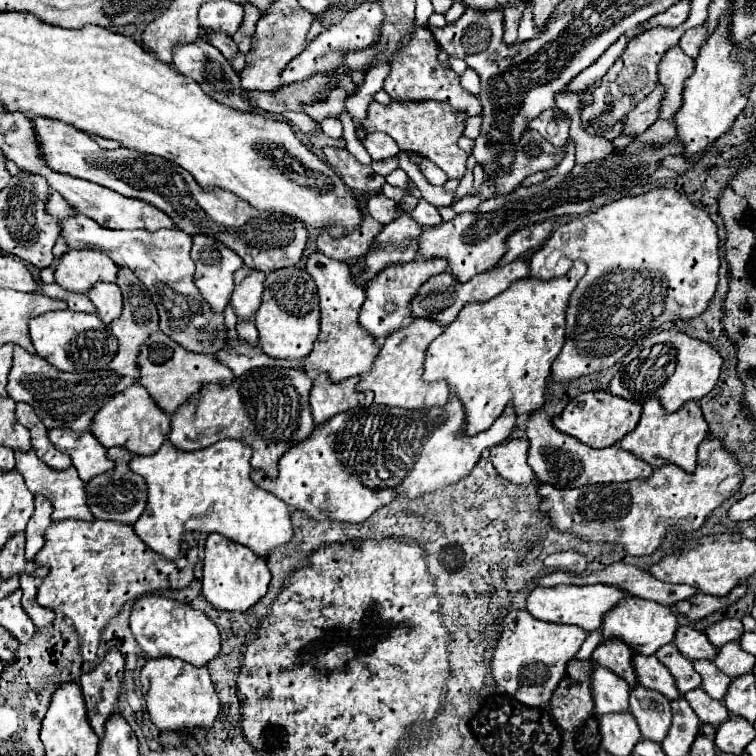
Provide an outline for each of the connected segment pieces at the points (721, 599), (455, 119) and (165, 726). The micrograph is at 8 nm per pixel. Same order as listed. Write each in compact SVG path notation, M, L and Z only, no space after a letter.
M738 584L728 596L710 596L710 594L696 594L688 600L680 600L674 604L674 610L680 612L682 616L686 616L690 622L698 622L702 618L706 618L712 612L720 612L726 610L728 606L732 606L738 598L742 598L746 594L746 584Z
M392 100L388 106L370 102L368 116L364 120L366 132L384 132L396 140L400 150L416 152L420 156L430 158L436 166L440 166L448 178L460 180L466 172L468 154L456 146L456 140L462 136L466 114L450 108L445 102L421 100L416 102L396 102Z
M176 658L148 660L140 672L142 691L146 697L146 706L150 720L160 730L194 730L210 728L220 712L220 702L210 680L208 668L196 668L184 664Z

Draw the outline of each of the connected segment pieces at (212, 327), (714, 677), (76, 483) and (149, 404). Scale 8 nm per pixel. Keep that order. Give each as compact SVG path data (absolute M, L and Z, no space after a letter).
M68 216L68 218L58 218L60 222L60 236L66 240L70 250L78 250L78 248L94 248L100 252L106 252L106 256L112 258L112 262L120 268L130 268L136 278L146 286L146 290L152 294L152 300L158 308L160 314L160 330L168 336L172 336L172 340L176 340L178 344L182 344L184 348L192 350L192 352L200 352L200 354L214 354L222 348L222 342L226 338L224 332L224 314L216 314L212 312L206 302L202 300L200 292L196 290L192 278L194 278L194 262L190 258L190 248L192 248L192 236L178 230L178 228L160 228L156 232L148 232L148 230L110 230L110 228L102 228L100 224L96 224L92 218L88 216Z
M696 660L694 662L694 670L702 676L702 690L714 698L714 700L722 700L728 692L728 684L732 682L724 672L720 672L714 662L708 660Z
M30 450L30 452L16 452L16 470L20 470L20 474L24 476L24 482L32 494L42 494L52 502L54 506L52 522L68 520L68 518L70 520L94 520L86 504L86 484L78 478L78 472L74 466L70 466L64 472L52 470L34 454L34 450Z
M136 384L136 386L128 386L124 392L116 394L110 402L106 402L104 408L100 408L92 424L92 434L106 448L124 446L132 454L150 456L164 444L164 440L170 434L170 428L172 426L168 414L164 414L164 410L158 408L158 404L150 398L150 394L142 384Z

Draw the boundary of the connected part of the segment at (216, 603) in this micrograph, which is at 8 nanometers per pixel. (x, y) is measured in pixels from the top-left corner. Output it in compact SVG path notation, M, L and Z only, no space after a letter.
M210 534L204 546L204 576L202 576L202 596L216 610L226 612L246 612L264 594L270 584L270 572L266 558L250 552L250 548L236 544L220 534Z

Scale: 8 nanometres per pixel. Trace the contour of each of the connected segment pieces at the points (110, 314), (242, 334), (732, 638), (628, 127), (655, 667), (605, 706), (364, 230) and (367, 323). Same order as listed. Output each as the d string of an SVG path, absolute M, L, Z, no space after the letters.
M98 282L90 288L88 298L92 300L96 314L104 324L110 324L122 312L122 294L120 294L120 288L116 284Z
M252 320L238 322L236 332L238 332L238 340L240 340L240 342L246 342L246 344L258 344L258 332L256 332L256 326L254 326Z
M724 618L724 620L716 622L714 626L710 626L710 628L706 630L708 640L710 640L716 648L722 648L722 646L728 644L728 642L738 642L742 634L744 634L742 622L736 620L736 618Z
M658 84L656 90L646 96L646 100L642 100L626 118L624 118L624 126L622 126L622 136L638 136L642 134L648 126L652 126L656 122L656 114L658 114L658 106L662 100L662 86Z
M634 656L634 668L640 686L664 694L668 700L678 700L680 692L674 684L674 676L656 656Z
M596 666L592 670L592 696L596 704L596 712L604 714L620 714L628 712L628 696L630 686L620 676L612 674L608 668Z
M364 210L364 222L360 230L344 234L340 240L332 240L328 234L318 234L316 246L322 254L334 260L354 260L358 256L364 256L372 244L372 238L382 230L382 224L376 222L366 210Z
M440 258L412 260L408 264L396 264L396 266L384 268L384 272L380 272L380 276L376 276L374 280L370 280L366 284L366 302L362 304L358 324L374 338L388 336L388 334L400 330L408 322L408 318L412 316L412 310L410 310L412 296L416 296L416 292L420 290L420 286L426 280L446 272L446 268L448 268L448 262L440 260Z

